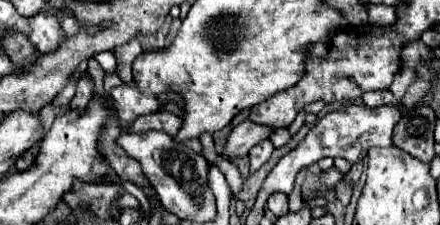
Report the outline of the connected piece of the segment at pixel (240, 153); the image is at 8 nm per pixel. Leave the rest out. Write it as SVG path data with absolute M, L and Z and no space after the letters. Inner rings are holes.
M249 120L241 122L239 126L233 128L233 132L229 134L227 142L225 142L225 148L221 152L221 156L225 160L233 160L233 158L245 158L249 154L249 150L261 142L263 138L269 138L273 130L267 128L267 126L259 126L259 124L253 124Z

